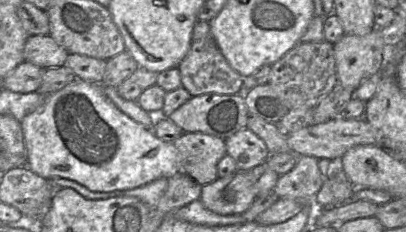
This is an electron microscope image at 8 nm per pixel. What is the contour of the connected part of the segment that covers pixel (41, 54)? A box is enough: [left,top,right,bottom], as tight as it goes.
[24,34,68,69]

